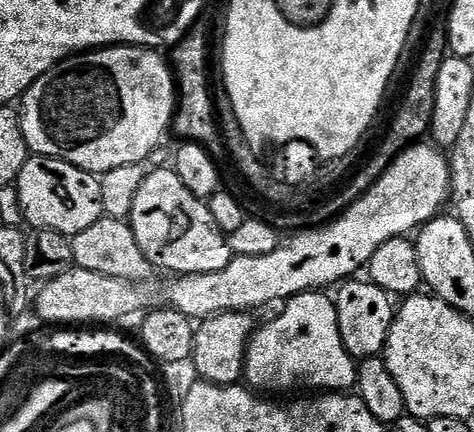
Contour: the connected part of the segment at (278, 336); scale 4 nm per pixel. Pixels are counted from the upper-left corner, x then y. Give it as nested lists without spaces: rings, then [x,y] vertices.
[[[313,291],[290,297],[283,302],[284,313],[253,332],[248,342],[246,373],[252,376],[251,384],[257,390],[348,391],[355,386],[358,365],[342,343],[336,307],[328,295]]]

